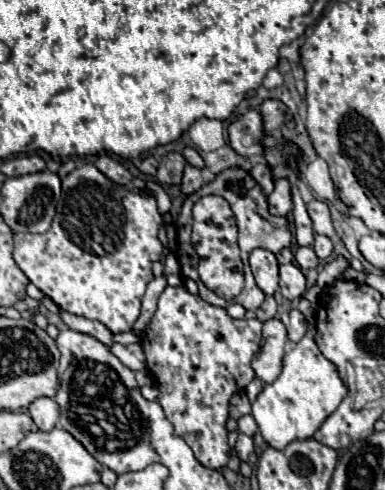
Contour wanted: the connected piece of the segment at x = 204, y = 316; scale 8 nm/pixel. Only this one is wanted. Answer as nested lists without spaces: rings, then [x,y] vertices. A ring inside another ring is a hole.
[[[166,286],[158,310],[140,338],[148,370],[160,392],[158,402],[174,424],[174,434],[184,438],[194,456],[208,468],[220,470],[230,458],[226,430],[230,398],[256,376],[250,362],[258,354],[260,342],[260,320],[232,320],[224,308],[192,296],[184,286]]]

